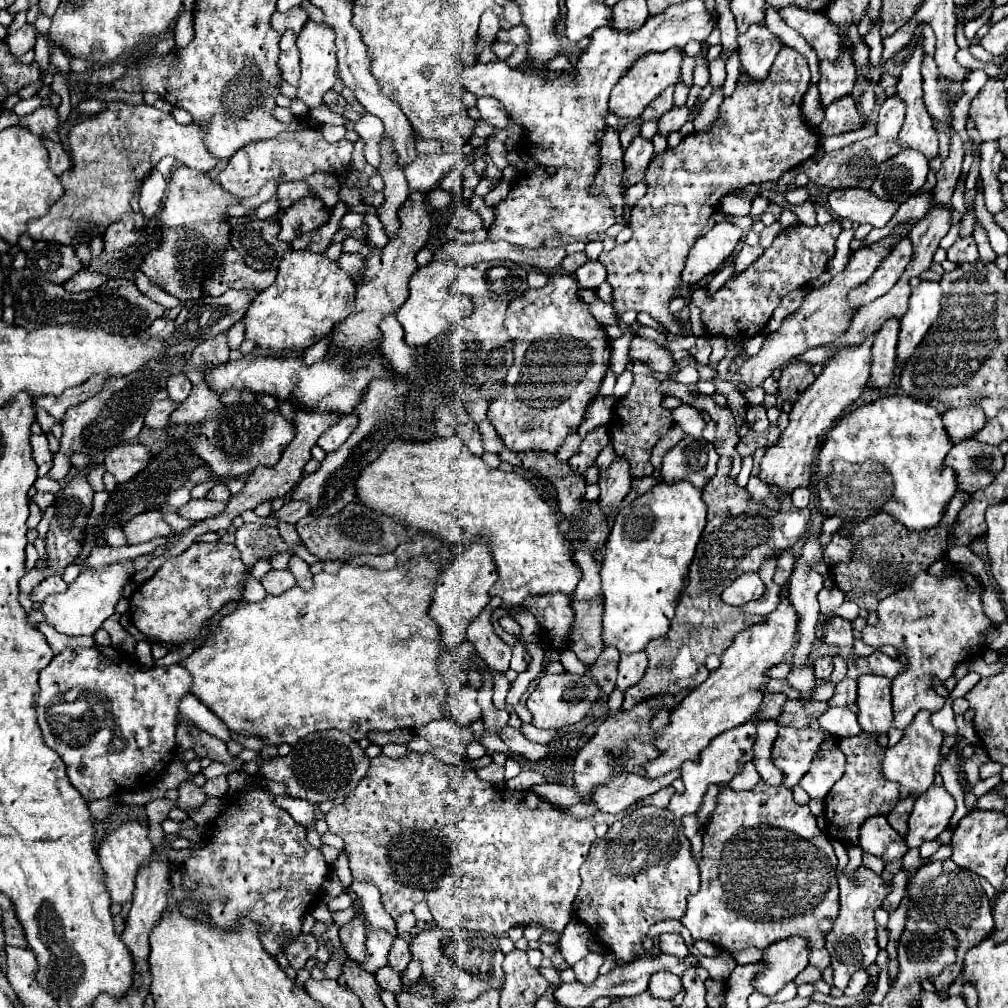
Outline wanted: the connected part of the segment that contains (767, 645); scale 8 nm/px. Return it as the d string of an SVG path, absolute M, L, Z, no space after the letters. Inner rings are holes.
M788 586L780 592L780 604L774 612L766 616L764 622L752 624L752 628L746 628L744 632L736 634L730 648L722 654L722 664L718 670L710 672L708 680L694 688L682 704L678 704L670 714L670 726L666 730L658 732L656 746L662 750L662 756L648 762L646 776L656 778L670 770L680 768L684 760L696 760L698 754L710 744L712 738L718 734L740 726L742 722L748 722L756 710L760 708L760 702L764 698L762 686L770 680L768 670L784 660L784 656L796 646L798 642L798 614L788 600Z

